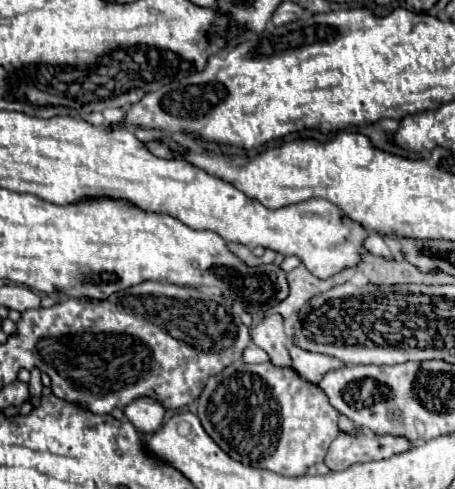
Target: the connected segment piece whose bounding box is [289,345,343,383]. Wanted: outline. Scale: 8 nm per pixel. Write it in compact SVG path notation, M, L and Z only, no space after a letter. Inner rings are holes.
M291 345L289 355L291 355L291 361L295 363L293 369L297 373L301 373L301 377L309 379L311 383L319 383L323 379L323 375L327 375L329 371L335 371L335 369L343 367L343 363L337 361L335 357L305 353L303 349L297 349L297 345Z

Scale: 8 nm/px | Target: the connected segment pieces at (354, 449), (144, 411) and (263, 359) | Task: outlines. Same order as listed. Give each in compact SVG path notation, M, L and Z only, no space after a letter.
M371 431L359 433L357 437L349 437L345 433L339 433L339 437L331 443L325 465L331 471L347 469L353 463L361 461L373 461L373 459L387 459L391 455L403 453L411 447L405 437L389 437L389 435L375 435Z
M139 397L137 401L125 407L127 421L133 423L133 427L145 435L155 433L161 427L163 415L165 415L165 409L157 405L157 401L153 401L151 397Z
M249 345L245 349L245 353L243 353L243 361L245 363L267 363L269 361L269 355L263 349L259 349L255 345Z

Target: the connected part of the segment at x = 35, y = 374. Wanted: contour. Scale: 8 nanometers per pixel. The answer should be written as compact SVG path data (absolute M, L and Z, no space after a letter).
M34 368L33 371L31 371L31 381L29 381L30 395L40 397L42 395L42 390L41 373L39 373L39 369Z

